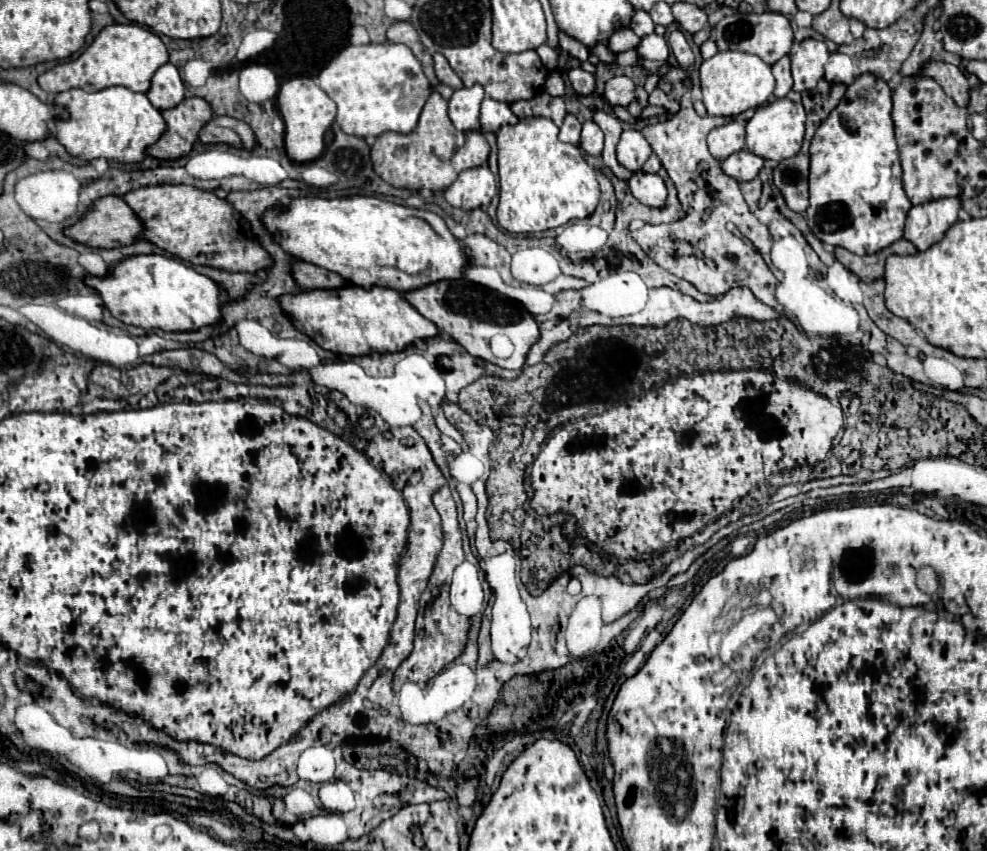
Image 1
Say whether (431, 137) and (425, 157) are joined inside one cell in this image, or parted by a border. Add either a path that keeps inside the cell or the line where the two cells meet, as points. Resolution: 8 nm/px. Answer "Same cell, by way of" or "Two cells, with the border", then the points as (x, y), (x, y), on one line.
Same cell, by way of (426, 148)

